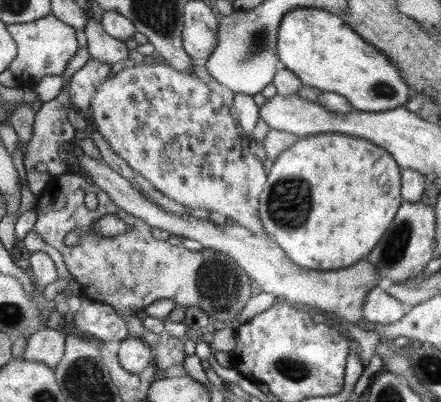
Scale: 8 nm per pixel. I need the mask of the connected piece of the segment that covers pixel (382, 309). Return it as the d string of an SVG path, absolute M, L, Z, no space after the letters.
M378 286L370 290L362 303L362 316L364 316L367 325L372 323L394 324L406 314L407 307Z

